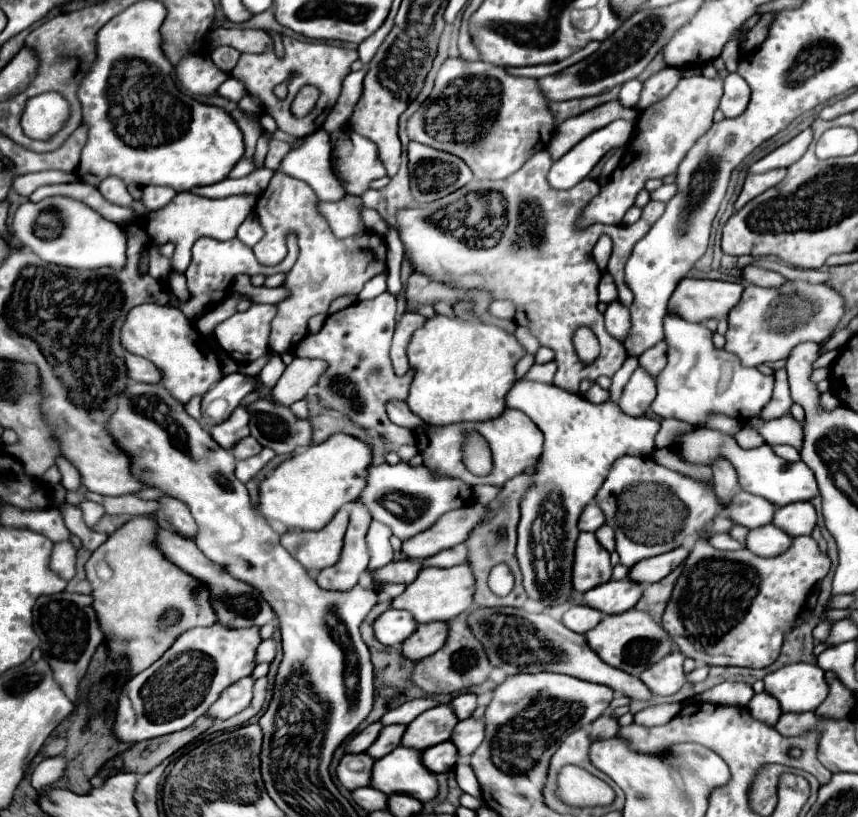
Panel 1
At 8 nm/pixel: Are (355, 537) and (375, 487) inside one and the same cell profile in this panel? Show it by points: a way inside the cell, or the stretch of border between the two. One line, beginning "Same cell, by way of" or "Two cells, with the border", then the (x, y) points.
Two cells, with the border (353, 503), (363, 504), (367, 508), (367, 511), (370, 513), (372, 520)

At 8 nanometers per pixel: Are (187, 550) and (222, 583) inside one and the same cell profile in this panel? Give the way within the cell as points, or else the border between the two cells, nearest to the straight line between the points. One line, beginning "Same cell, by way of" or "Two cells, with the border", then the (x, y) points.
Same cell, by way of (202, 570)

